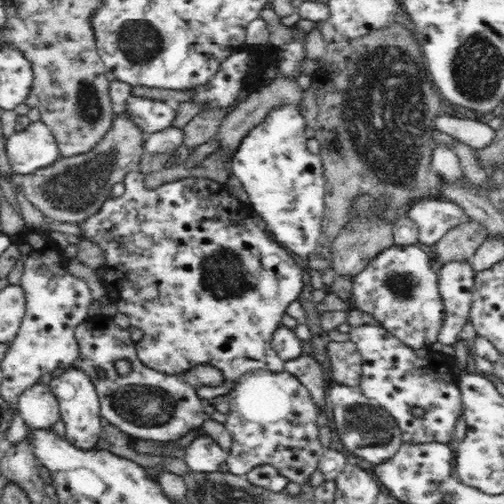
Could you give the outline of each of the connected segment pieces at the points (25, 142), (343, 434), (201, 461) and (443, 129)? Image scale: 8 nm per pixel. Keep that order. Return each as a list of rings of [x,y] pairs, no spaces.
[[[42,119],[9,135],[5,147],[14,173],[32,174],[55,165],[63,157],[51,126]]]
[[[333,383],[327,392],[328,404],[332,406],[336,432],[341,439],[341,448],[354,453],[374,465],[384,464],[394,458],[400,448],[402,431],[396,417],[376,401],[368,400],[361,389]]]
[[[210,435],[198,436],[185,448],[182,457],[193,472],[216,472],[226,462],[227,452]]]
[[[437,115],[433,118],[432,127],[446,137],[460,140],[472,149],[486,149],[496,141],[495,130],[474,120]]]

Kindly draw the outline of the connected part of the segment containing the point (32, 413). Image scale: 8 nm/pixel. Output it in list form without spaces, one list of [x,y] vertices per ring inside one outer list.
[[[36,384],[18,396],[19,416],[30,431],[50,430],[61,417],[59,402],[48,386]]]

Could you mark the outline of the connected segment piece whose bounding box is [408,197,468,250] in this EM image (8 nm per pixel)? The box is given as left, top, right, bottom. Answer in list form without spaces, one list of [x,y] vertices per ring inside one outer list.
[[[441,197],[419,199],[408,217],[419,227],[420,245],[431,250],[446,231],[468,218],[457,204]]]

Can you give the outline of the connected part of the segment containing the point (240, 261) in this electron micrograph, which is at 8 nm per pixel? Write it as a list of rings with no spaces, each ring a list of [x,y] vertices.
[[[140,168],[130,171],[123,180],[125,192],[119,197],[111,196],[104,202],[100,212],[80,223],[80,234],[78,234],[81,242],[91,242],[103,252],[103,265],[100,267],[100,272],[95,271],[95,274],[96,280],[104,286],[109,300],[115,303],[119,312],[128,316],[132,326],[143,330],[142,340],[136,342],[137,353],[143,364],[168,376],[188,376],[190,372],[198,370],[198,365],[216,369],[222,374],[220,384],[198,384],[194,388],[197,397],[204,402],[210,402],[221,394],[228,394],[236,386],[240,377],[246,373],[262,369],[276,373],[284,371],[285,361],[274,350],[271,338],[288,306],[298,301],[298,296],[302,294],[304,269],[297,258],[293,258],[284,248],[280,248],[276,241],[272,240],[273,237],[269,232],[258,228],[252,220],[253,216],[246,212],[246,205],[228,190],[226,182],[220,182],[207,175],[192,175],[173,179],[172,182],[150,190],[144,187],[143,175]]]

